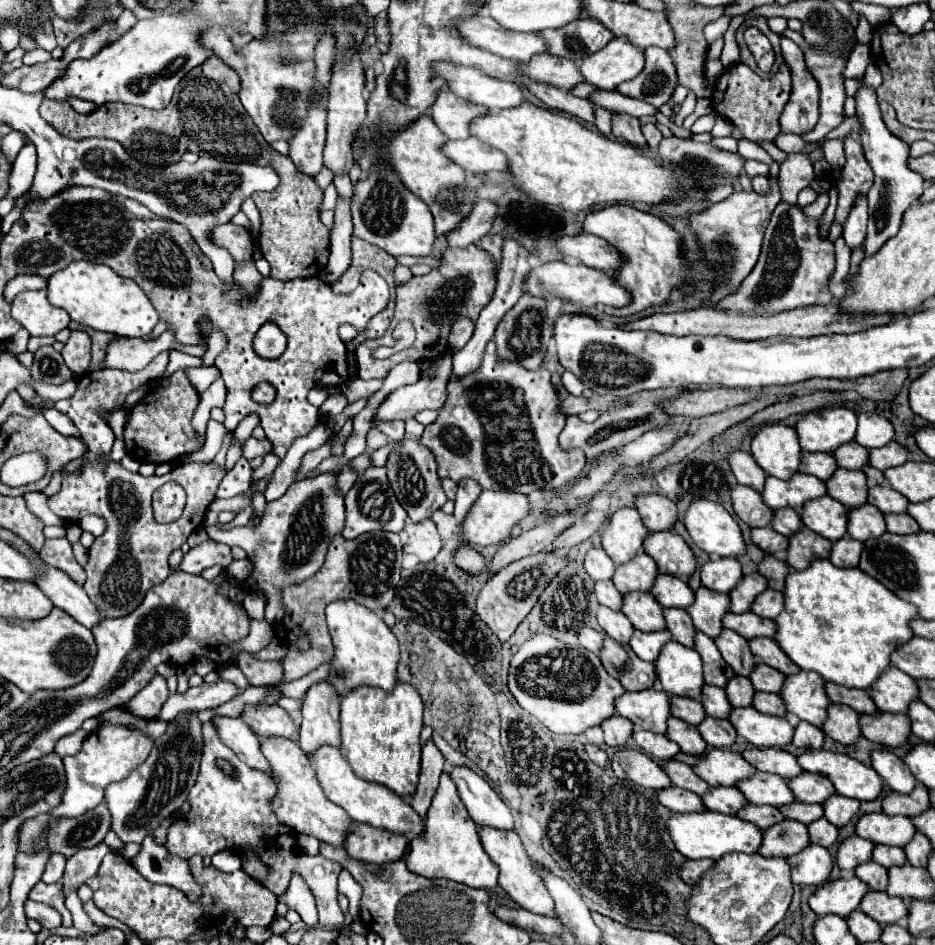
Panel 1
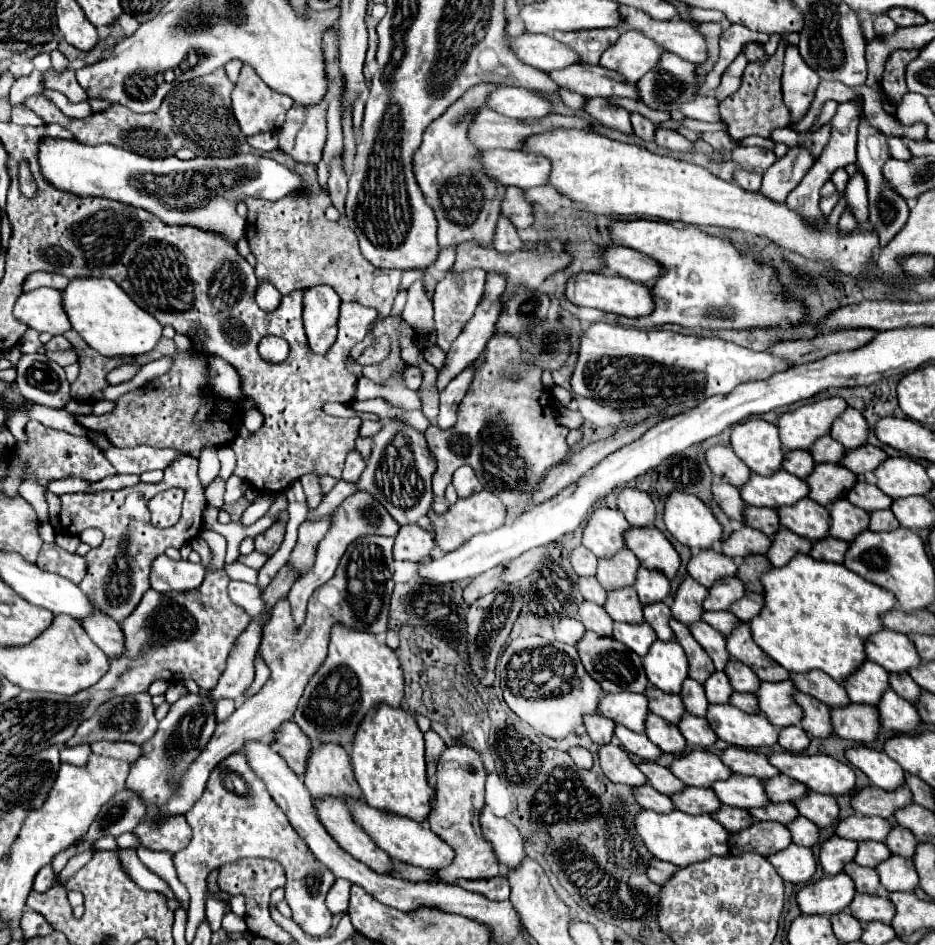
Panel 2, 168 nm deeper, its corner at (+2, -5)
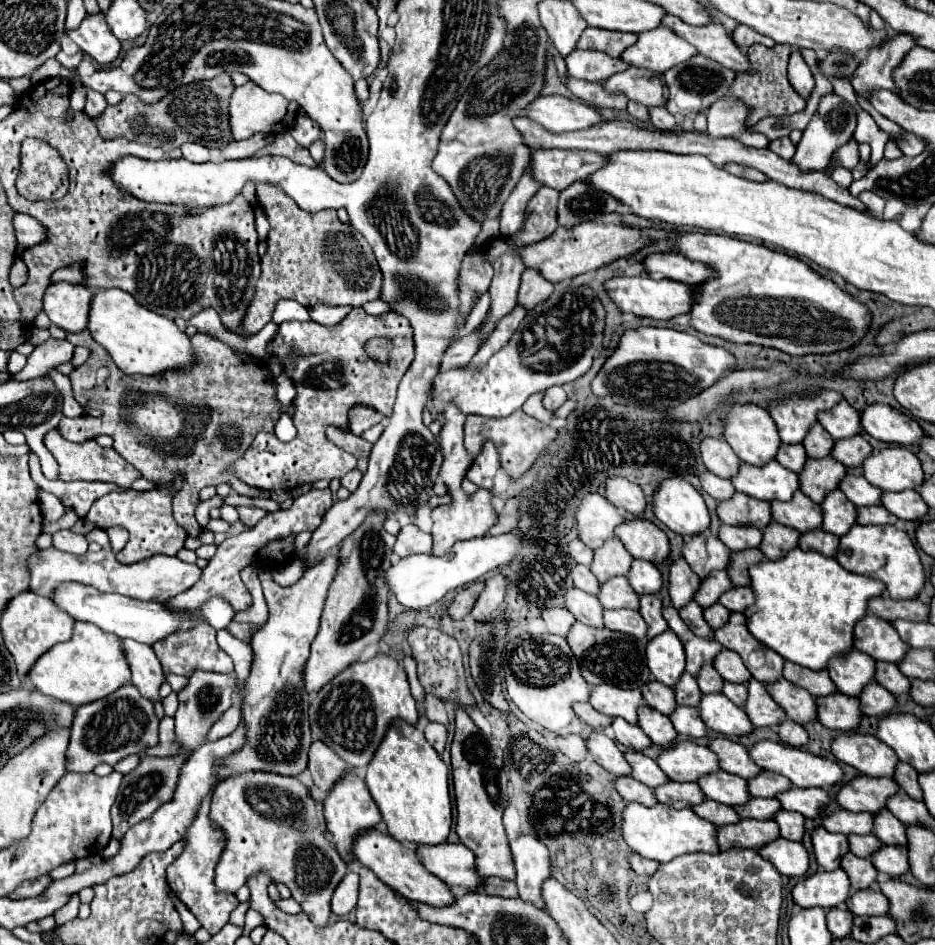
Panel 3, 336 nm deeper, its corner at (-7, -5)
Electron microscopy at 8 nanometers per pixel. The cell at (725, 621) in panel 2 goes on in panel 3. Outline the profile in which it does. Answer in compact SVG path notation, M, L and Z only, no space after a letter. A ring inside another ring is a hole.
M715 603L713 607L707 607L705 609L705 621L713 627L713 629L719 629L719 627L725 627L725 623L729 621L729 611L725 607L721 607L721 603Z

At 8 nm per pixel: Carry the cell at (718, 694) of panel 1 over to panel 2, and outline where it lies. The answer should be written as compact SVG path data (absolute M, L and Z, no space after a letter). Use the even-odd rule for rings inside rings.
M684 679L684 687L680 691L684 709L696 717L704 717L706 709L708 709L708 701L704 695L704 689L700 683L696 683L694 679Z

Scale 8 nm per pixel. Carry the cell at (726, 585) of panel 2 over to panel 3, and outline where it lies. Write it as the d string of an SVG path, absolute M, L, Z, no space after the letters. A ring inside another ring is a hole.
M717 571L717 575L709 575L709 579L703 579L703 581L701 581L701 587L699 587L697 595L695 595L695 601L697 601L703 609L707 609L707 607L711 607L713 603L717 603L719 597L721 597L725 591L729 591L729 589L733 589L733 583L731 583L727 571Z

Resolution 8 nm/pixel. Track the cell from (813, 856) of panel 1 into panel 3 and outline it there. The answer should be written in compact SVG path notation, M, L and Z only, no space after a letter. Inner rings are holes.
M777 839L771 845L761 847L759 853L771 861L781 875L787 877L803 877L809 869L809 851L803 843Z

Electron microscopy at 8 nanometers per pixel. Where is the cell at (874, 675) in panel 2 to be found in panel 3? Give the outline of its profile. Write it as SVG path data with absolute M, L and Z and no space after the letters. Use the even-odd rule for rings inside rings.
M853 649L853 655L849 655L845 663L833 663L833 667L829 667L829 675L841 693L859 697L875 679L875 659Z

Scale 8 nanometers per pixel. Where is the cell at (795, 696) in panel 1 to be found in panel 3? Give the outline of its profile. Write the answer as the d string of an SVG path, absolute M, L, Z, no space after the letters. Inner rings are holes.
M751 679L747 683L747 689L749 699L745 703L745 713L749 715L749 719L753 719L755 727L771 727L785 721L785 711L771 699L765 683Z

